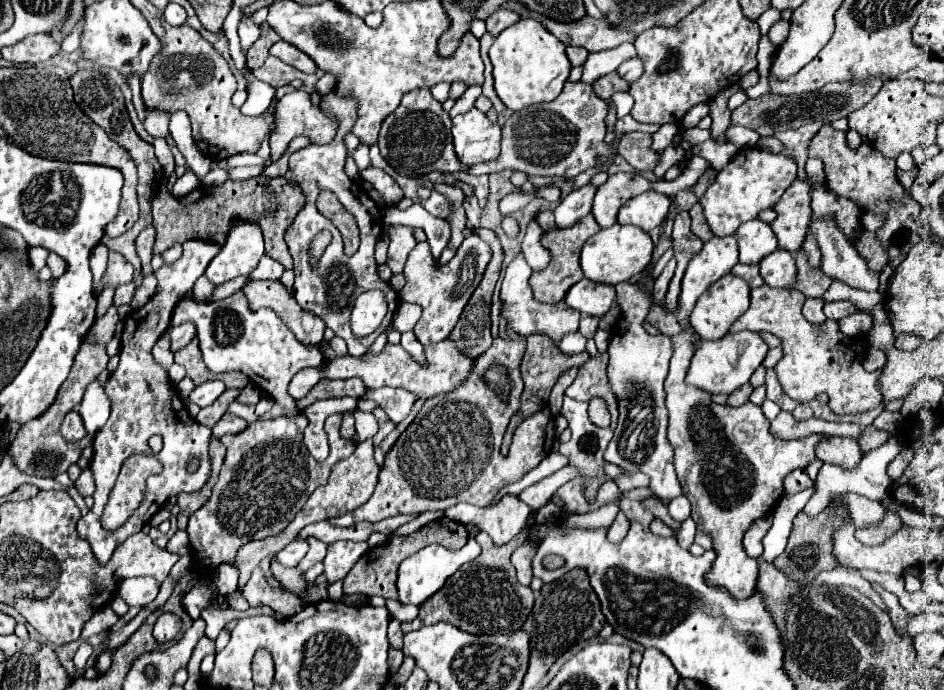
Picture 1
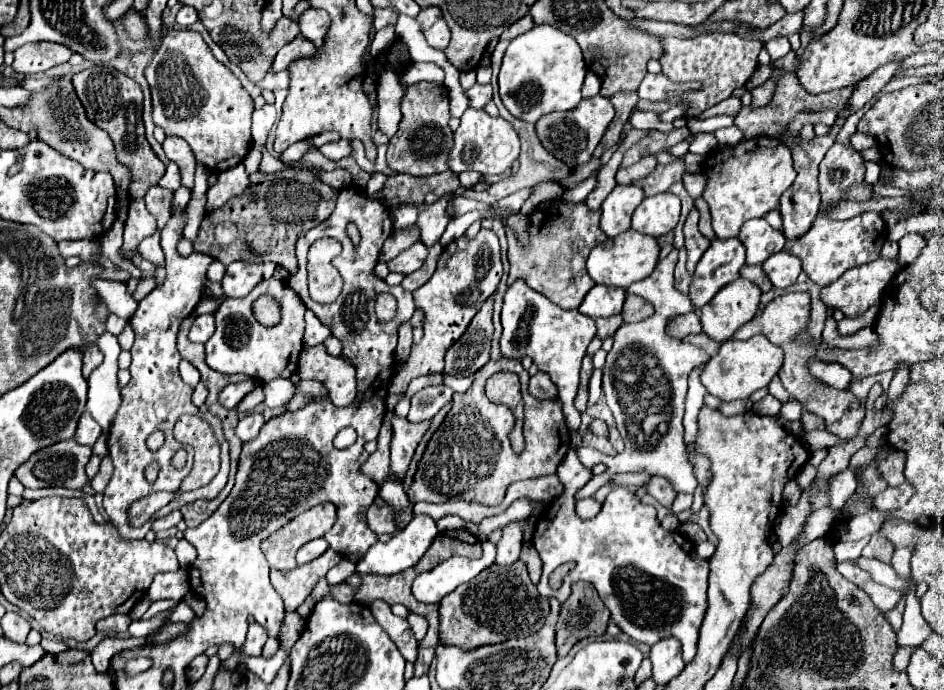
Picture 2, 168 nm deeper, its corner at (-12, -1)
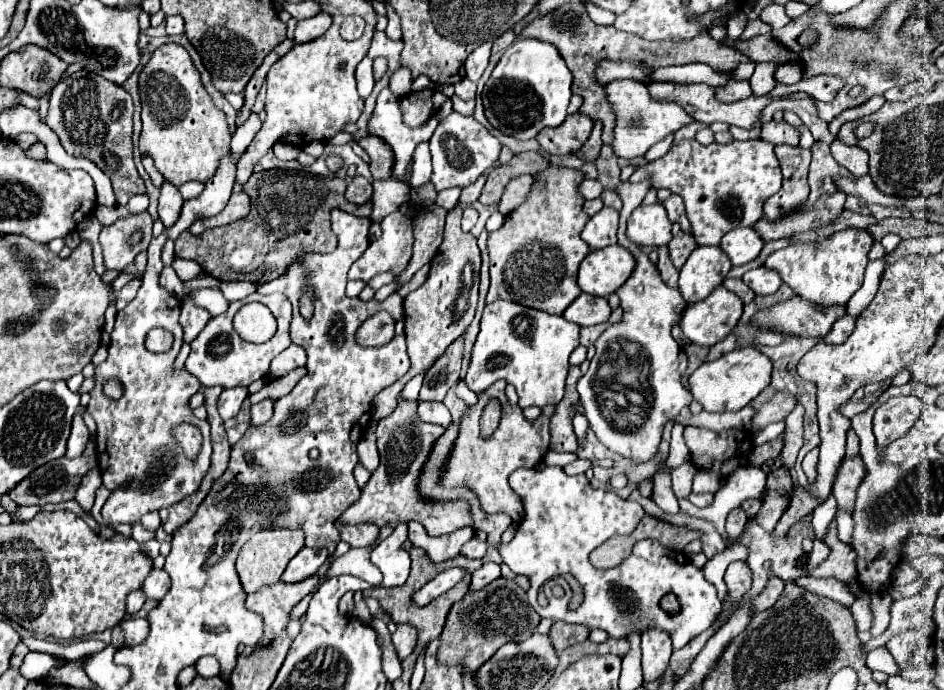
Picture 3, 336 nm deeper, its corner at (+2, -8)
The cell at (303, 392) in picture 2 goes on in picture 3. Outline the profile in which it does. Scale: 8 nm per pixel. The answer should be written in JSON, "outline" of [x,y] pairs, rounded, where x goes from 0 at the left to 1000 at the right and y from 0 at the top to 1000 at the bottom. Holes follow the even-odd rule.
{"outline":[[[278,580],[273,586],[267,588],[267,614],[273,617],[273,614],[282,614],[286,606],[288,606],[288,597],[290,597],[290,583],[292,580]]]}

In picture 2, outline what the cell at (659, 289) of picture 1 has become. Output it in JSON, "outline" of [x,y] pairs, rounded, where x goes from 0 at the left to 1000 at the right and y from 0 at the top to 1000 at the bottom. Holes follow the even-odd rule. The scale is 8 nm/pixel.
{"outline":[[[720,358],[718,361],[718,384],[716,384],[716,416],[722,425],[727,425],[731,407],[733,407],[733,399],[729,399],[729,393],[727,393],[727,361]]]}

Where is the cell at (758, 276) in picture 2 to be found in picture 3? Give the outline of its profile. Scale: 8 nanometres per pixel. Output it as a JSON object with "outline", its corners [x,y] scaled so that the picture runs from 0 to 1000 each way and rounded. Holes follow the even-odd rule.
{"outline":[[[769,403],[767,406],[767,417],[771,417],[773,423],[778,423],[780,429],[784,429],[788,438],[797,438],[797,432],[801,429],[799,423],[794,423],[794,417],[784,403]]]}

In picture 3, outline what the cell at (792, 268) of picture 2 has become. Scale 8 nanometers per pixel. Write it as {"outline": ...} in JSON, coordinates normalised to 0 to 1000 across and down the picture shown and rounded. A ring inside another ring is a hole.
{"outline":[[[805,386],[805,388],[799,388],[794,394],[790,394],[786,400],[786,406],[801,423],[801,426],[807,426],[807,429],[814,429],[814,426],[822,426],[826,412],[828,412],[828,403],[824,397],[824,391],[818,391],[818,388],[811,388],[811,386]]]}

